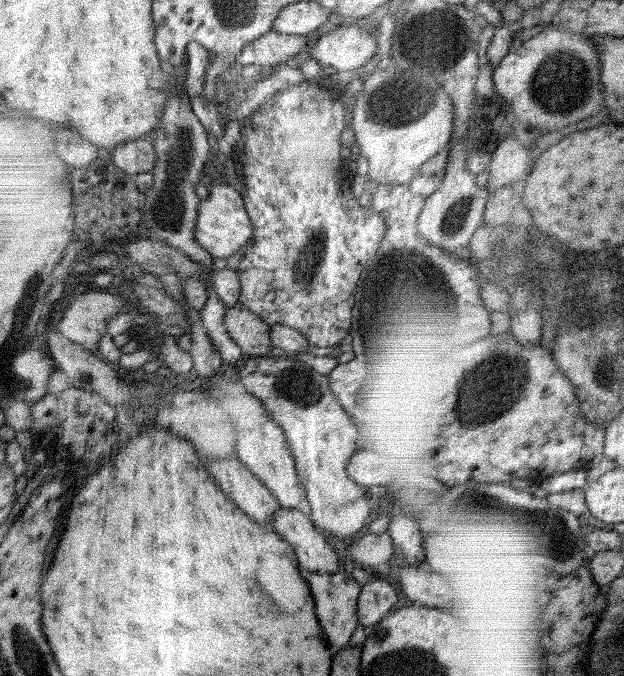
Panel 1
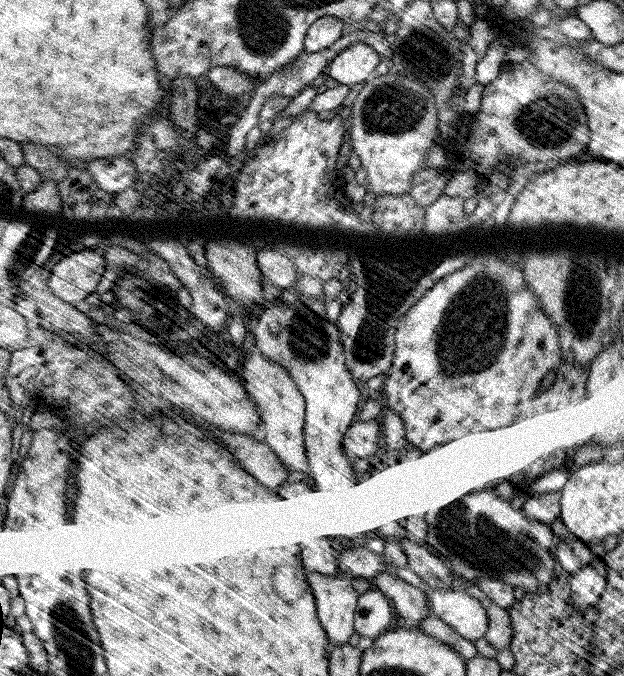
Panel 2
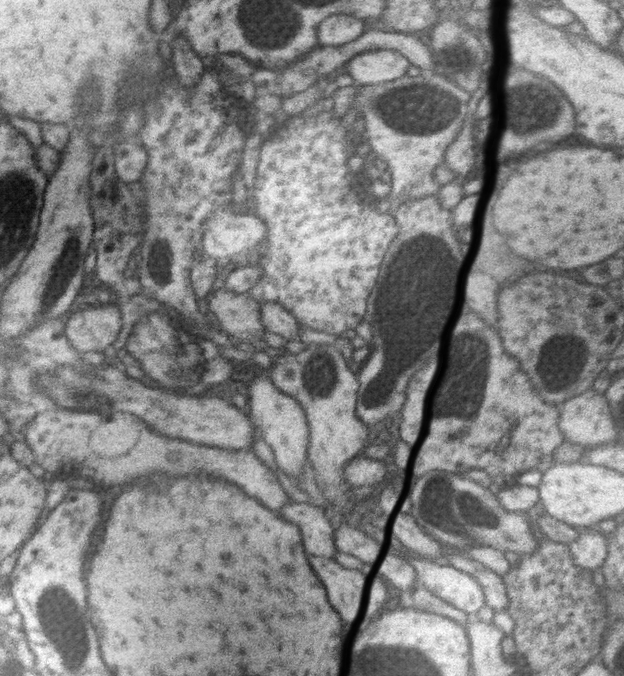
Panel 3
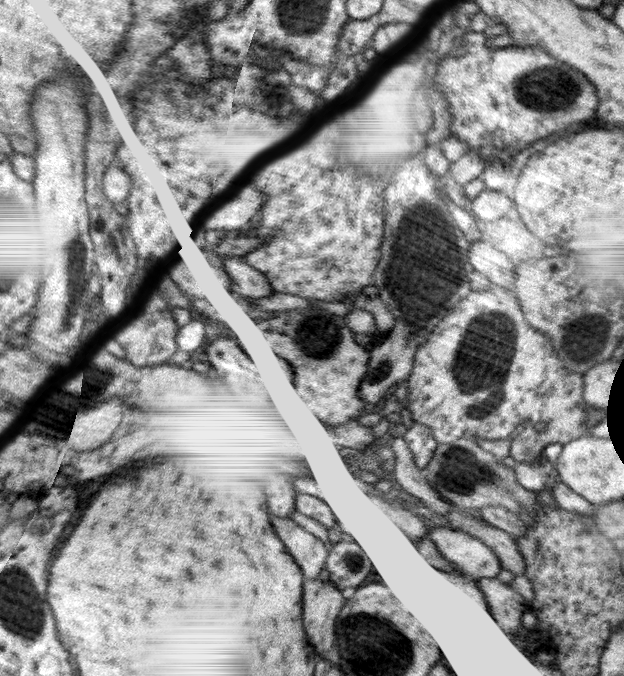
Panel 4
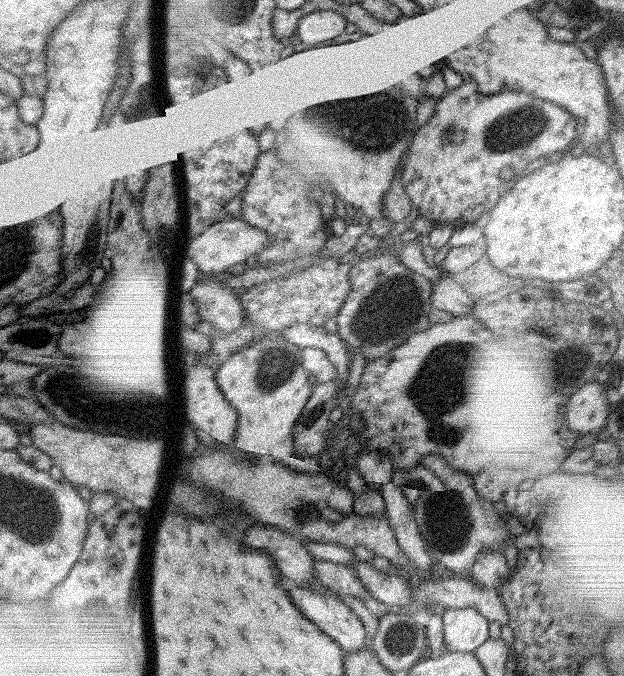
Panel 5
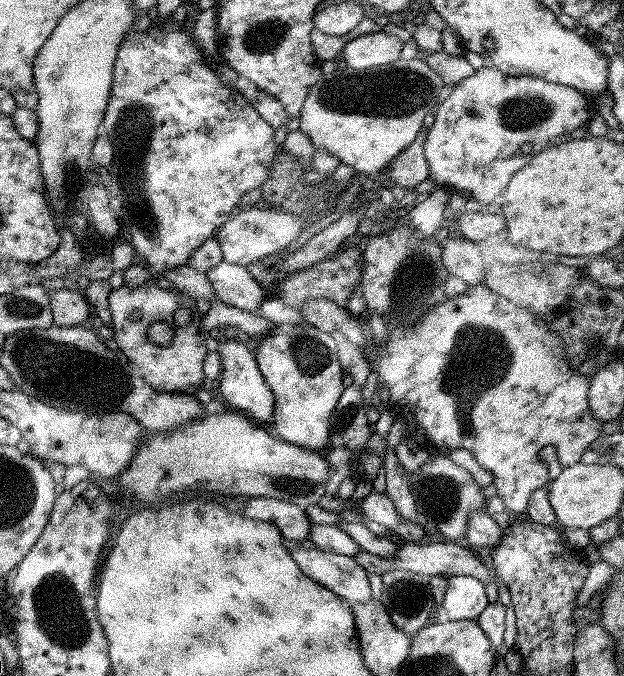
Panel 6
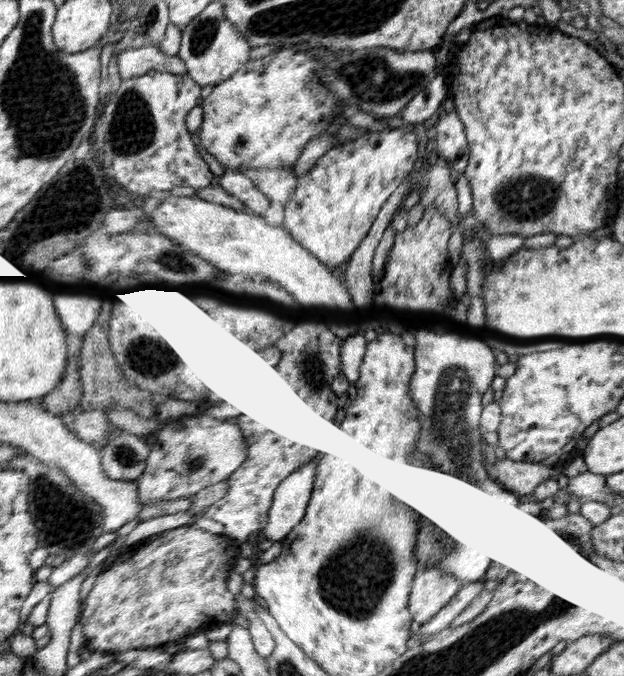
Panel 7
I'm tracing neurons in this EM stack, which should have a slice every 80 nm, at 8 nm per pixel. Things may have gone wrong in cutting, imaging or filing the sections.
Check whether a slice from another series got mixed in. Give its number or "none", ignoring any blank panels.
7

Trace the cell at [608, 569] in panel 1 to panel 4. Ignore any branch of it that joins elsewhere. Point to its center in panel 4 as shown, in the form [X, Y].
[614, 520]

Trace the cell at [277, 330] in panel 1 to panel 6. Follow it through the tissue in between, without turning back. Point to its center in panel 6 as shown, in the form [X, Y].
[234, 285]

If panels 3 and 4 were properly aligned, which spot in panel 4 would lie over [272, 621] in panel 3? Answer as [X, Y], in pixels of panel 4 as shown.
[236, 589]

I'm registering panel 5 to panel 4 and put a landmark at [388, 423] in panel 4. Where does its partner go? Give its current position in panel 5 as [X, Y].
[334, 463]

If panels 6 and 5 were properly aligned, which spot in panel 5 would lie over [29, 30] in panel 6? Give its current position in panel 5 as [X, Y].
[35, 10]

